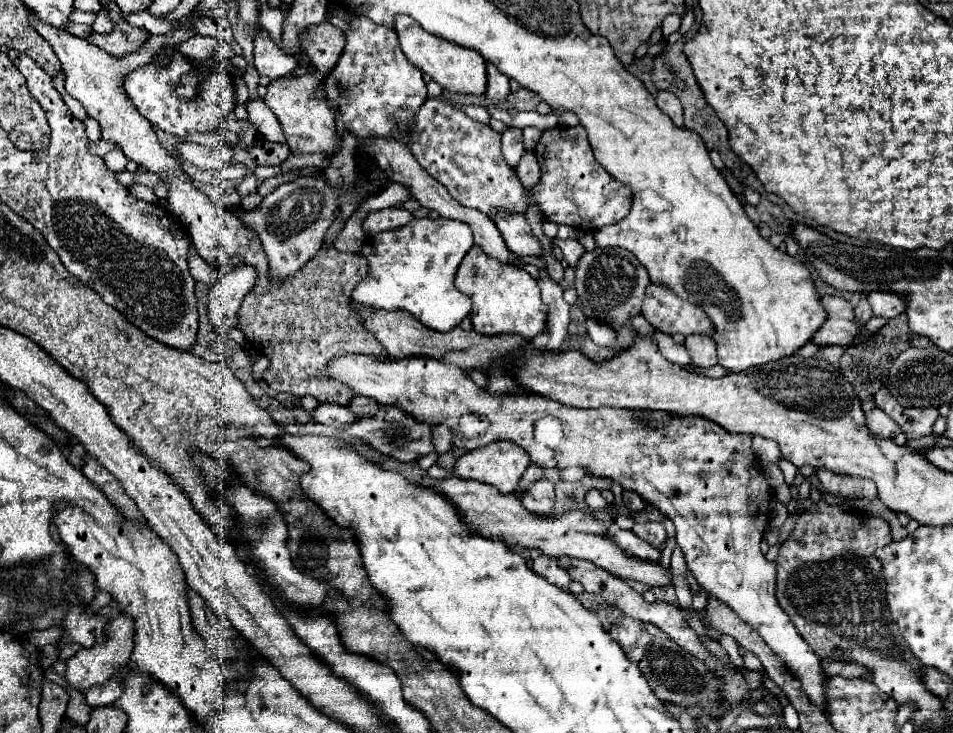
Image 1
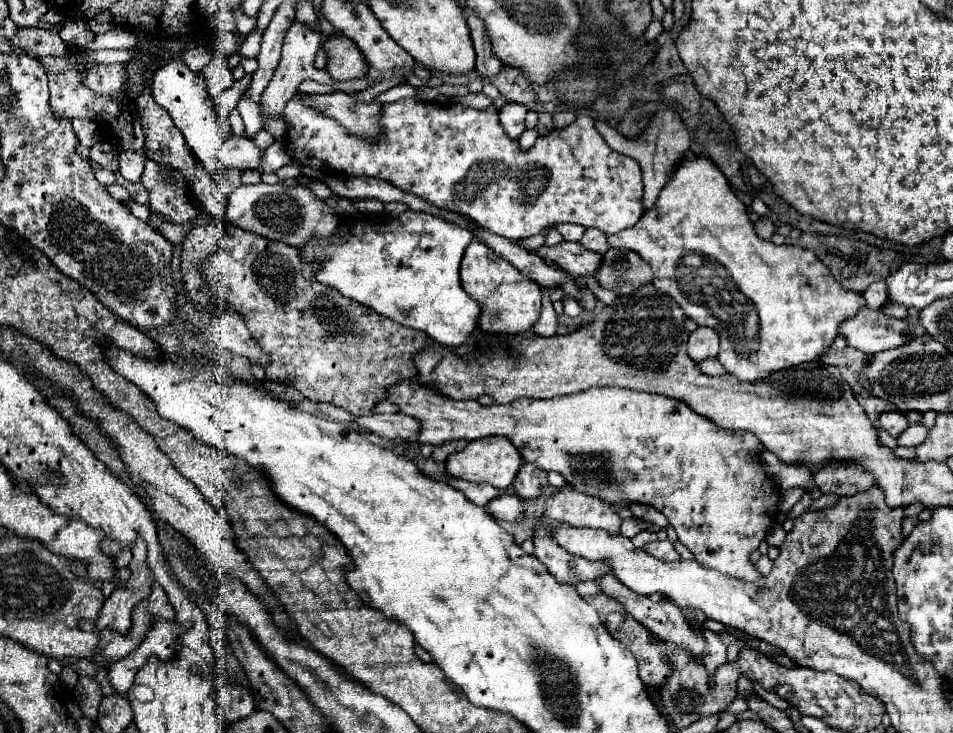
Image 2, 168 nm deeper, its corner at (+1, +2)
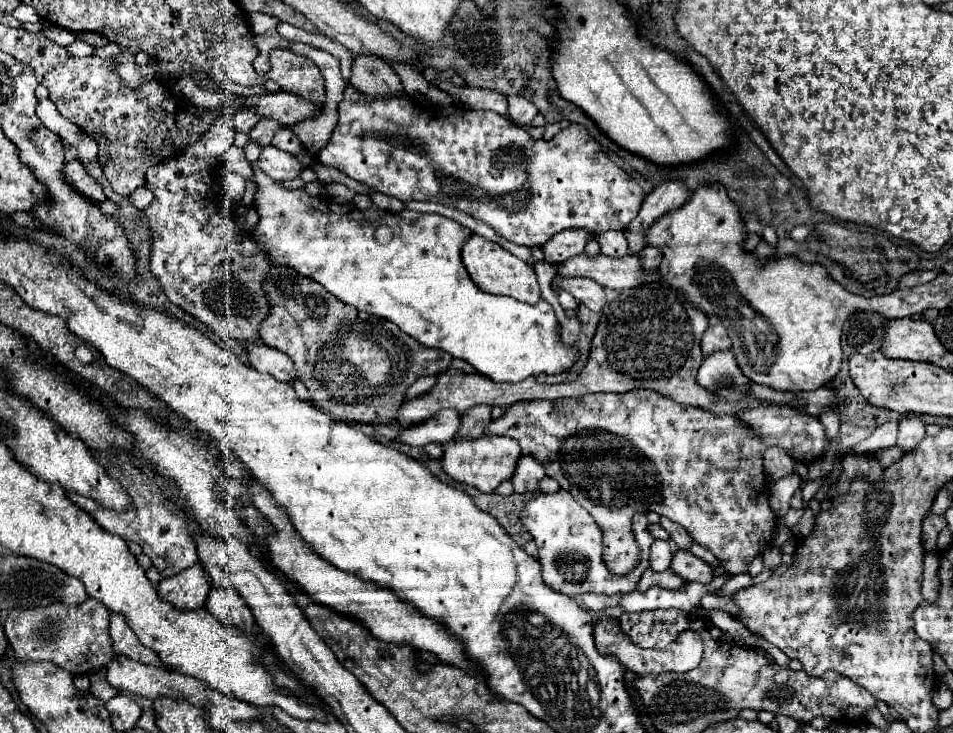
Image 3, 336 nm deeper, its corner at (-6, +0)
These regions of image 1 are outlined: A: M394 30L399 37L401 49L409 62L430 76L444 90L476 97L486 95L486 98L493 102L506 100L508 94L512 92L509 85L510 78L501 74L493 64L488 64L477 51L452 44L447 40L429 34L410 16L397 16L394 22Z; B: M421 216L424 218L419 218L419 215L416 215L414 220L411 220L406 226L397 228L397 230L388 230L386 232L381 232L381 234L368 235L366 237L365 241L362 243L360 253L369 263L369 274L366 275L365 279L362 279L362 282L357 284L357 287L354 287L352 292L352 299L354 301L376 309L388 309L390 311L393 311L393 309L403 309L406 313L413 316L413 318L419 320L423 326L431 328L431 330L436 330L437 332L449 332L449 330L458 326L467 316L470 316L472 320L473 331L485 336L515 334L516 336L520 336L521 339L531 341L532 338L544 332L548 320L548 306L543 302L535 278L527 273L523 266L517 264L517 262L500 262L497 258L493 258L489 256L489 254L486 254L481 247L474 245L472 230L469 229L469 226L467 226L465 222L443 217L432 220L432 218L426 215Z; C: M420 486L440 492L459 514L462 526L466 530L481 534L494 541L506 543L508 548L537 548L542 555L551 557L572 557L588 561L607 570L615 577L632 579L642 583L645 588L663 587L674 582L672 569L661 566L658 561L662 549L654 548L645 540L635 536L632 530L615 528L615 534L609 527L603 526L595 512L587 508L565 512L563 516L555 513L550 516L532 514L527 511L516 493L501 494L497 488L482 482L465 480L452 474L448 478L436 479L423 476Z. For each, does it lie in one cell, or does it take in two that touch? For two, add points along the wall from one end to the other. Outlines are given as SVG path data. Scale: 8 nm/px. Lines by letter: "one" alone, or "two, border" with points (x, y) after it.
A: two, border (487, 63), (486, 79), (486, 94)
B: two, border (474, 245), (466, 252), (456, 267), (453, 279), (454, 285), (470, 299), (470, 315)
C: two, border (609, 528), (607, 534), (628, 555), (657, 563)

